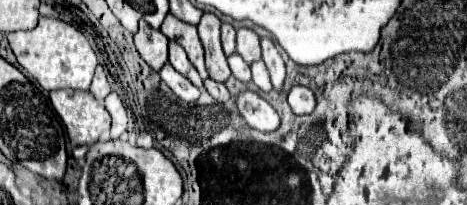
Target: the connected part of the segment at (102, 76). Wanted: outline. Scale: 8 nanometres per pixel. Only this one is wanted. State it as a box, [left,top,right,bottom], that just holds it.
[90,65,112,101]

